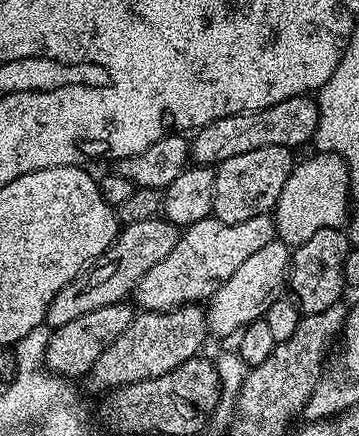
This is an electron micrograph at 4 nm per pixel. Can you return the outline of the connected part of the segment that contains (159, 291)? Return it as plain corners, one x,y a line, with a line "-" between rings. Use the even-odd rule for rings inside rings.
272,214
253,216
242,224
226,224
215,216
203,218
183,227
180,239
170,248
169,254
137,284
134,291
135,305
141,311
172,310
176,306
200,304
211,299
213,292
244,263
254,252
277,241
276,219

